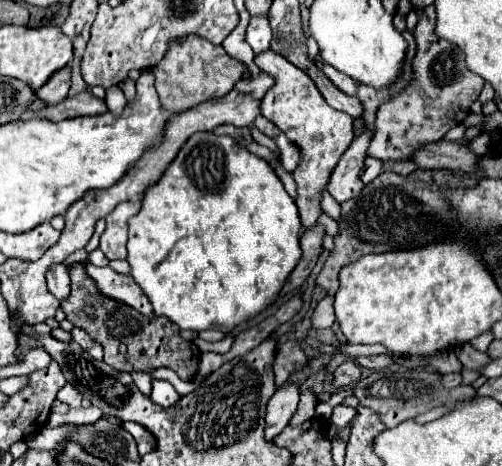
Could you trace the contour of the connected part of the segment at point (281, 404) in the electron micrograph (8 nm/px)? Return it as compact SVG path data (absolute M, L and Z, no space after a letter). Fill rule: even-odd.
M285 382L281 388L275 390L267 404L267 428L265 438L271 442L291 420L299 402L299 386L295 382Z

